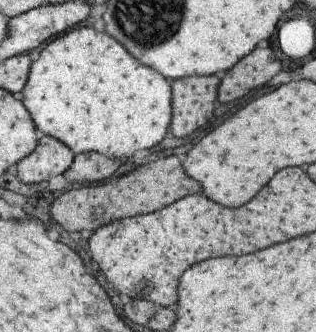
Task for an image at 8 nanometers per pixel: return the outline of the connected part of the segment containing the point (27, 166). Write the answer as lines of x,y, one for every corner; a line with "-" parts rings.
43,136
35,149
16,163
16,179
21,183
39,183
62,174
71,165
74,153
60,141

